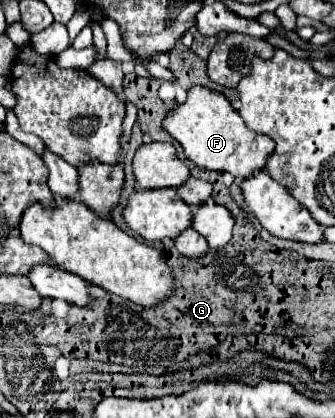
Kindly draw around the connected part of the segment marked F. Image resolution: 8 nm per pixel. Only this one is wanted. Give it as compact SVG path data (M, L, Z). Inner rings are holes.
M202 85L190 87L186 101L178 103L172 113L166 115L162 127L184 147L186 159L204 169L228 171L236 179L246 179L264 169L266 157L274 151L274 141L270 137L248 129L222 93L210 91Z

